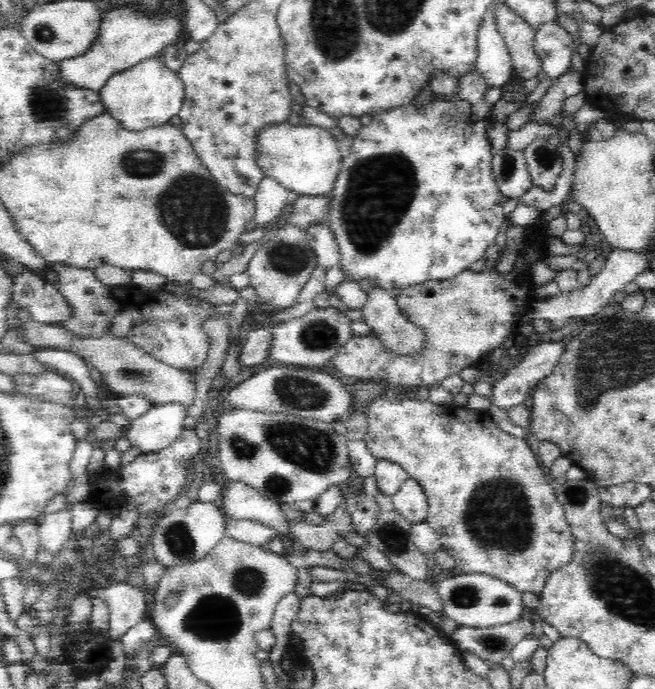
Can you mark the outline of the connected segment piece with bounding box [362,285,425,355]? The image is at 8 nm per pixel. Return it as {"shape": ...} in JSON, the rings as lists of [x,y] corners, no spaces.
{"shape":[[[375,285],[367,292],[367,301],[362,308],[363,320],[371,327],[374,335],[378,338],[388,351],[396,355],[413,355],[425,349],[425,334],[414,323],[410,323],[402,313],[400,303],[392,296],[392,290],[384,290]]]}

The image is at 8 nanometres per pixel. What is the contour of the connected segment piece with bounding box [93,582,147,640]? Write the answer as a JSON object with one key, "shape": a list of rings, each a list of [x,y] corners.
{"shape":[[[126,582],[98,585],[93,594],[109,606],[109,634],[112,640],[120,639],[132,626],[145,619],[147,600],[136,586]]]}

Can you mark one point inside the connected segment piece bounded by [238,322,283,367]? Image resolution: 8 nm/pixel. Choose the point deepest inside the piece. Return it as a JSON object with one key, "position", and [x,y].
{"position":[256,349]}

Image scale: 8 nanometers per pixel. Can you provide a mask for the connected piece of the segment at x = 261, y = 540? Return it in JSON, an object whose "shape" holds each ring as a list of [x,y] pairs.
{"shape":[[[225,517],[225,533],[243,543],[261,547],[279,536],[278,530],[252,519]]]}

